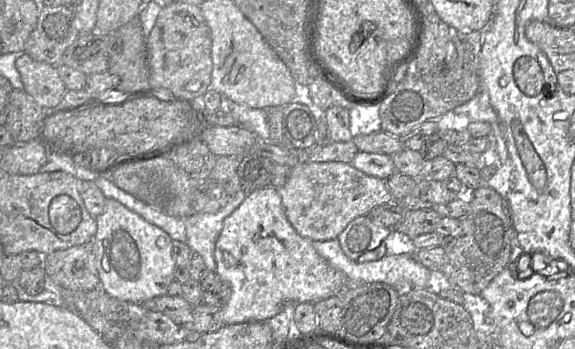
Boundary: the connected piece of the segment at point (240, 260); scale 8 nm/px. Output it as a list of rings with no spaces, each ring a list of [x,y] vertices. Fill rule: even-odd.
[[[267,186],[250,192],[224,219],[214,249],[215,272],[230,288],[226,303],[220,307],[224,325],[264,322],[277,315],[286,303],[317,302],[339,295],[350,288],[345,275],[330,266],[314,249],[311,240],[300,236],[288,221],[277,188]]]

